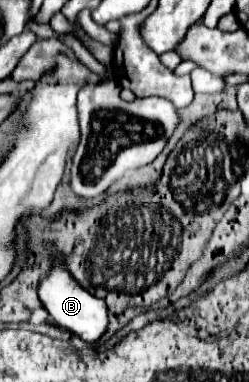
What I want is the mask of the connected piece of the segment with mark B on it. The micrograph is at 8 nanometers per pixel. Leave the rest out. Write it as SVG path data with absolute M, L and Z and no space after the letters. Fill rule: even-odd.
M58 251L50 257L50 269L38 283L38 299L44 305L44 309L48 311L48 315L54 319L54 323L58 323L66 331L78 335L86 343L96 343L104 335L104 331L108 327L106 303L102 299L96 299L94 295L90 295L72 277L72 273L68 271L68 267L64 263L64 255L58 253Z

